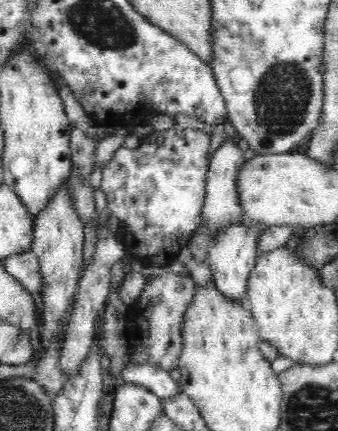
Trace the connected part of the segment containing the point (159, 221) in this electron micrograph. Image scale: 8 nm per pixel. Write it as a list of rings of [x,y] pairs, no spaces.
[[[172,127],[164,131],[155,131],[145,137],[135,149],[120,146],[113,158],[102,168],[102,183],[100,189],[106,196],[106,207],[111,210],[110,214],[119,219],[119,241],[125,247],[127,254],[131,255],[134,260],[141,262],[144,266],[153,266],[157,272],[161,272],[166,267],[176,267],[176,255],[183,246],[187,246],[189,239],[194,235],[195,230],[201,224],[201,208],[203,208],[206,188],[206,174],[210,158],[207,157],[209,150],[210,135],[203,130],[192,128]]]

